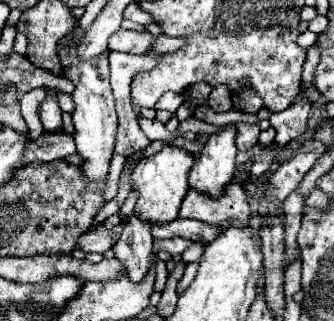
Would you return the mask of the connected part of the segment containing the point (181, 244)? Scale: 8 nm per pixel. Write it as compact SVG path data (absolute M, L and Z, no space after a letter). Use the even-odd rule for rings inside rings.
M181 237L172 239L154 239L153 253L158 254L160 251L168 252L172 257L181 255L193 242Z

